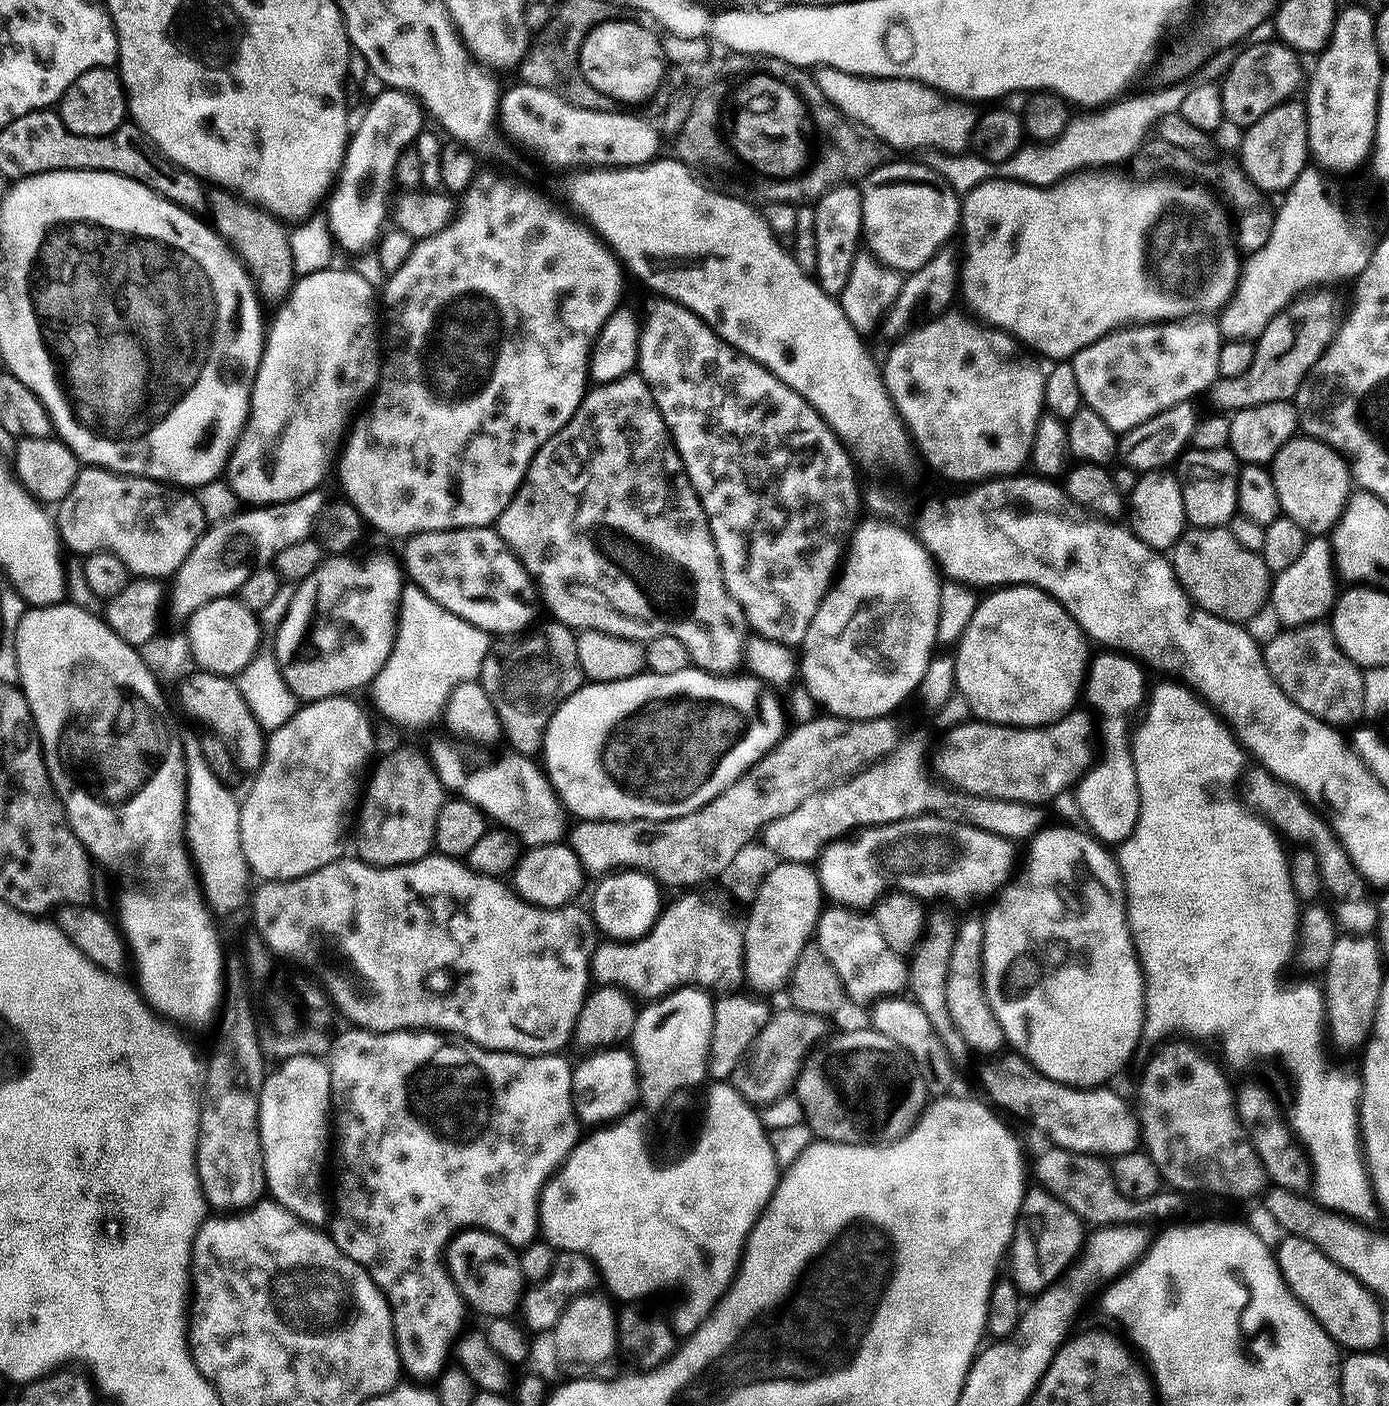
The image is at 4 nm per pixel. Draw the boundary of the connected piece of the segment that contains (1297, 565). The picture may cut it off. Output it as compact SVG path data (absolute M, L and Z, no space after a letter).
M1324 536L1307 539L1297 561L1277 573L1269 589L1269 605L1282 622L1281 625L1295 628L1323 619L1332 610L1338 596L1334 578L1331 541Z

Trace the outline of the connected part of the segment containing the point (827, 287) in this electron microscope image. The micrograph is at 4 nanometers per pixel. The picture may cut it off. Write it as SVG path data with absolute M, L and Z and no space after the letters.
M845 182L831 188L814 205L814 242L818 246L818 262L814 279L827 296L838 298L846 290L850 270L862 248L862 192L855 183Z

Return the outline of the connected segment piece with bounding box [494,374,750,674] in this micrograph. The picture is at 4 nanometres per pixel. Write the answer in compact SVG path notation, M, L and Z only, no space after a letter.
M629 374L605 384L596 384L585 391L584 401L568 419L566 426L562 426L562 430L554 433L538 450L527 474L524 475L524 481L520 483L520 489L512 495L512 500L506 506L506 510L502 510L494 527L508 551L517 556L520 565L532 577L542 597L543 607L547 611L549 608L559 623L567 624L573 630L589 628L641 642L659 636L673 636L682 642L682 646L686 646L688 659L695 667L701 668L703 672L732 674L741 667L745 639L750 629L748 621L744 618L742 606L738 606L738 602L734 602L734 598L726 590L718 550L702 502L692 485L685 480L684 464L680 461L676 443L672 441L672 434L654 402L651 386L644 381L643 376Z

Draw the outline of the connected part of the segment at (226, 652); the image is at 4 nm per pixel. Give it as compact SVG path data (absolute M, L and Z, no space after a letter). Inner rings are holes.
M223 596L206 602L206 606L202 606L193 616L188 617L186 627L187 651L194 662L196 659L197 669L232 678L243 671L258 653L256 646L260 642L260 634L262 635L261 624L257 613L242 606L239 598Z

